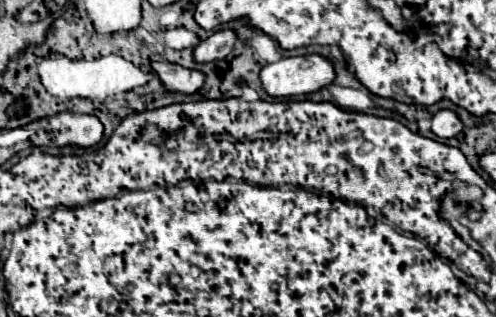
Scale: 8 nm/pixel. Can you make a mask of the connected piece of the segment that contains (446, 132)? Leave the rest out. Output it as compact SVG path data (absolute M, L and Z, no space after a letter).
M442 109L438 111L434 117L432 117L432 133L440 139L450 139L450 137L456 137L460 131L462 131L462 123L460 119L448 111L448 109Z

